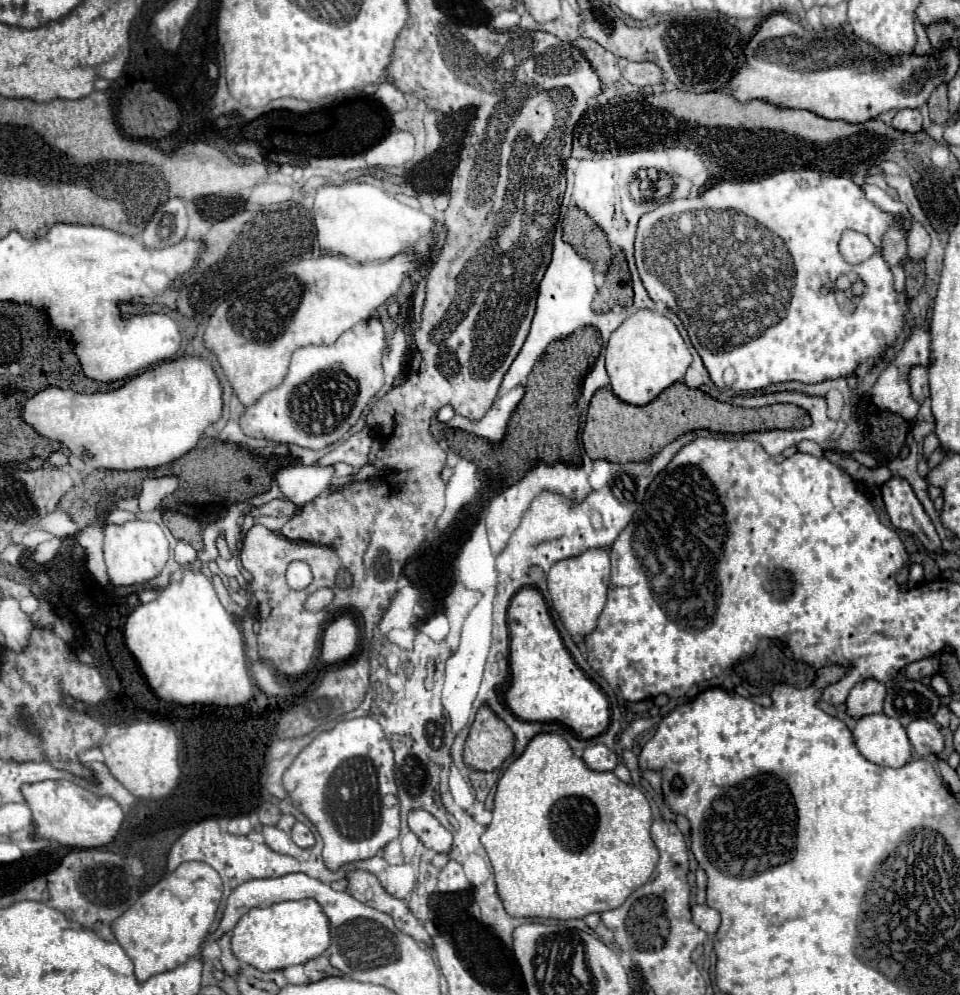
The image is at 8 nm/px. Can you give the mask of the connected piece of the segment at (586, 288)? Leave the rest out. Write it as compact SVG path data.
M569 157L565 162L566 174L566 191L563 197L563 201L560 207L559 219L555 225L555 234L553 237L553 253L552 259L539 283L539 291L537 291L537 309L535 309L535 317L533 317L533 323L531 323L531 331L525 339L525 345L521 347L519 355L515 357L513 365L509 367L503 383L501 383L501 389L499 389L499 395L505 395L507 391L515 389L517 385L525 383L527 375L531 373L531 369L535 367L535 363L541 359L541 355L545 353L545 349L549 347L549 343L553 341L559 341L559 339L565 339L569 337L573 331L577 329L583 329L583 327L593 327L593 315L589 313L591 309L591 301L597 293L595 289L595 273L593 273L593 263L591 261L585 261L581 259L575 249L571 245L567 245L561 236L561 223L564 218L566 209L573 205L573 187L575 187L575 171L579 167L581 161L599 161L597 160L578 160L573 157Z

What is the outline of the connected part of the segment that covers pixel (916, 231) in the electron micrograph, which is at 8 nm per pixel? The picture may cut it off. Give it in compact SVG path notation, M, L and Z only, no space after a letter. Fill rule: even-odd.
M913 223L911 231L909 231L909 237L907 237L907 255L913 259L913 261L923 261L925 255L927 255L927 249L929 249L929 235L927 231L923 229L921 223Z

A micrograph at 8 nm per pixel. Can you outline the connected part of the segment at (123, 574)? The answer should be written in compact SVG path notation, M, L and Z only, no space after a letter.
M127 521L125 525L111 525L105 531L105 563L113 585L147 583L161 573L169 559L169 541L161 527L153 521Z

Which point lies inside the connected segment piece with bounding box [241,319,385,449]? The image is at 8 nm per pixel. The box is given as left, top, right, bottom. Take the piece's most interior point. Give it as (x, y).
(328, 386)

